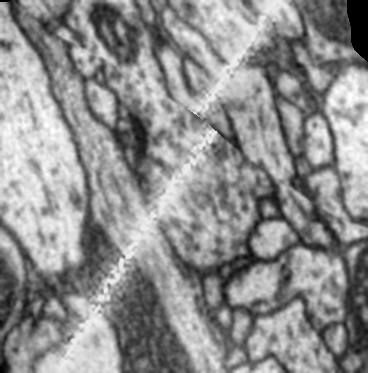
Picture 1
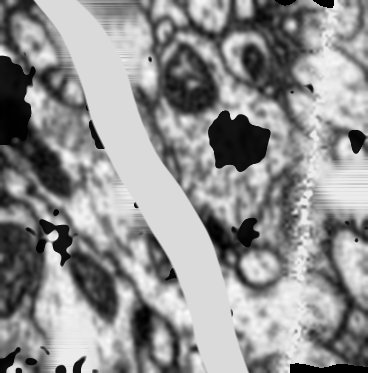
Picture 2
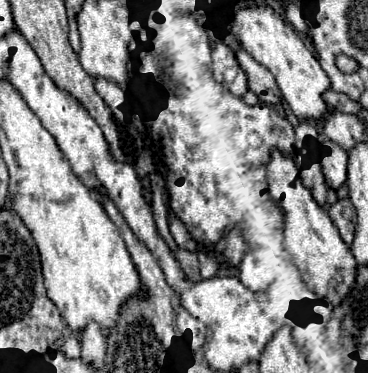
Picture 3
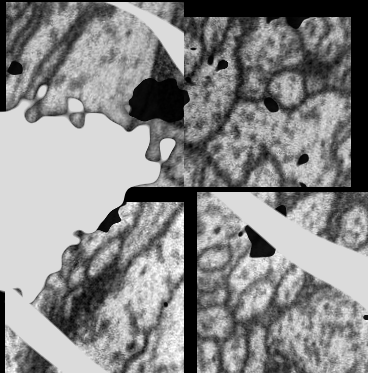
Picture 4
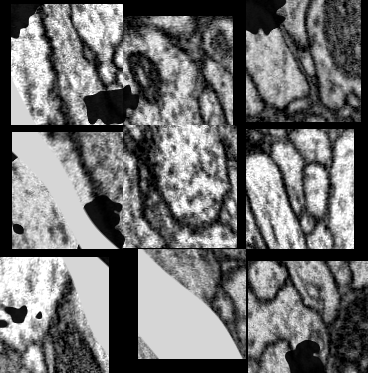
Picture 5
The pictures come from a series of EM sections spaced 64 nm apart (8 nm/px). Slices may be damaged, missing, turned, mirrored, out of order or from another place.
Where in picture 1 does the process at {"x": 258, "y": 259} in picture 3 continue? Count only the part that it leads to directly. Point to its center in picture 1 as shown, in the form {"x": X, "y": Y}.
{"x": 271, "y": 237}

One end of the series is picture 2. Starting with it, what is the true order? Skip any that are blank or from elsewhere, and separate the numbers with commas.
2, 4, 3, 5, 1

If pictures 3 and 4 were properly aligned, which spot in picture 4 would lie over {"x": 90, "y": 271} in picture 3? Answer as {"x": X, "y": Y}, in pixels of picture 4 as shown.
{"x": 108, "y": 71}

